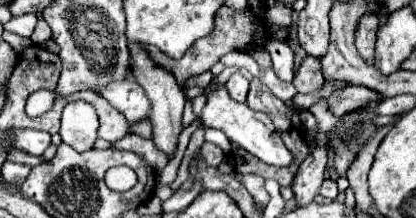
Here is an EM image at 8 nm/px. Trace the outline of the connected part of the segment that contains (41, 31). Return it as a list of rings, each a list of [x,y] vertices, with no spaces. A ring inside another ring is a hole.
[[[40,18],[40,20],[38,20],[38,26],[36,26],[36,30],[34,30],[34,34],[30,36],[32,42],[34,42],[34,44],[44,44],[46,40],[50,40],[50,36],[52,36],[50,26]]]

